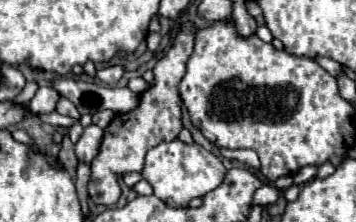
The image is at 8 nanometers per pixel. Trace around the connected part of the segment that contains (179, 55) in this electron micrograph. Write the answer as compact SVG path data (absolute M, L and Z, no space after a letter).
M188 22L182 32L178 34L174 46L168 50L168 54L158 60L156 68L154 68L154 78L156 84L152 88L148 88L144 94L140 94L140 104L136 110L128 112L128 114L118 114L114 116L114 120L110 122L110 126L104 130L104 140L100 144L100 152L98 156L92 160L92 178L88 184L88 194L92 196L92 200L96 204L104 204L104 206L112 206L118 202L120 198L120 186L118 186L118 178L124 172L140 172L144 166L144 156L150 148L158 146L160 142L170 142L174 138L178 138L178 132L182 128L182 116L180 116L180 94L178 94L178 84L184 76L184 68L186 68L186 60L192 54L194 48L194 32L192 32L192 24Z

